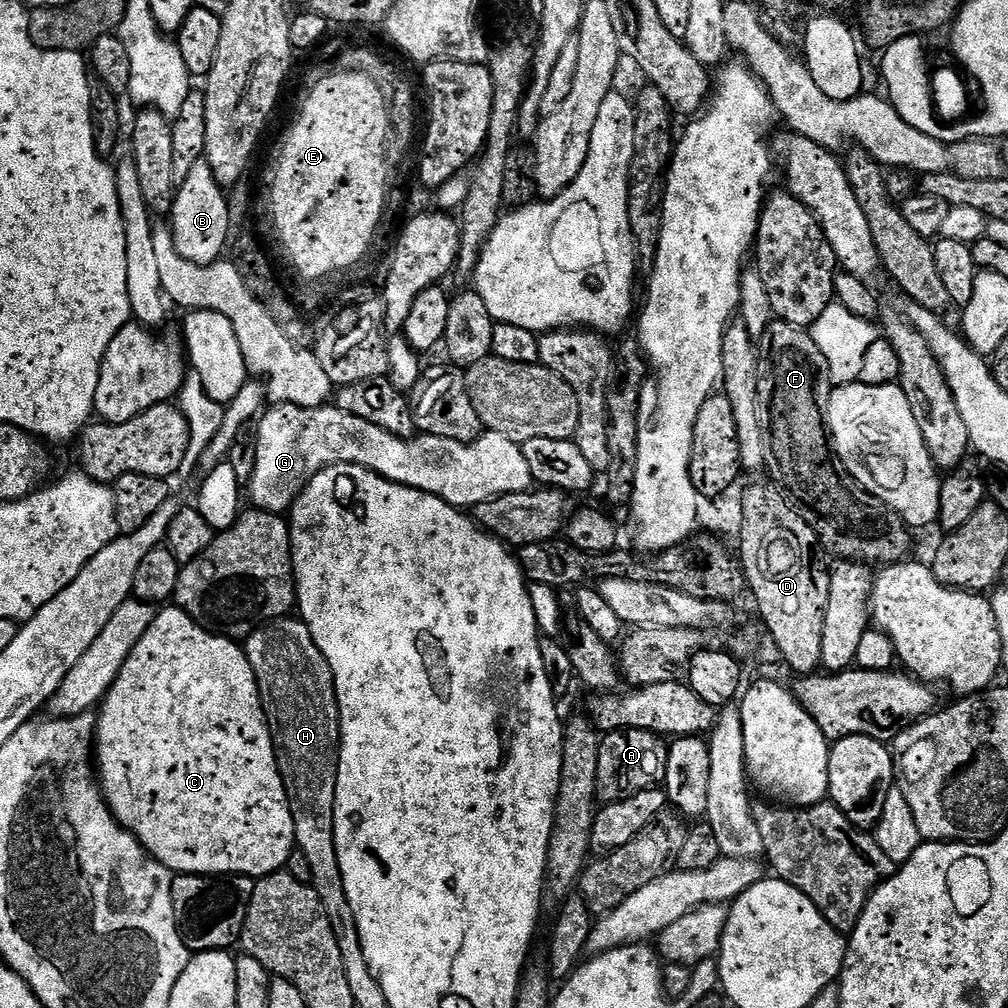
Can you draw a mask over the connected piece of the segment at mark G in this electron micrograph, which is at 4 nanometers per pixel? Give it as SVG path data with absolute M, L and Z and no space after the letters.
M293 404L269 407L258 421L258 458L254 462L254 474L246 482L246 496L247 499L248 496L252 499L251 507L261 512L287 513L304 493L308 483L323 468L335 464L357 464L395 484L434 494L461 510L475 509L483 500L492 500L502 494L529 491L534 484L530 466L526 466L526 458L520 445L497 432L485 431L484 435L479 436L472 444L454 442L454 438L423 434L417 434L411 440L404 440L382 430L382 426L374 426L374 422L366 422L366 418L346 414L346 410L335 406L303 408Z

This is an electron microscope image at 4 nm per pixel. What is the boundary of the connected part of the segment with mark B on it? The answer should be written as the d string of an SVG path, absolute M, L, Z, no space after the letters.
M202 159L186 174L186 182L182 182L176 189L176 201L172 204L170 213L170 227L174 246L186 262L194 262L198 266L217 263L224 252L224 247L229 247L230 241L227 238L227 230L230 227L230 214L233 209L228 205L225 189L220 187L220 183L214 178L214 170L210 170L207 160Z

